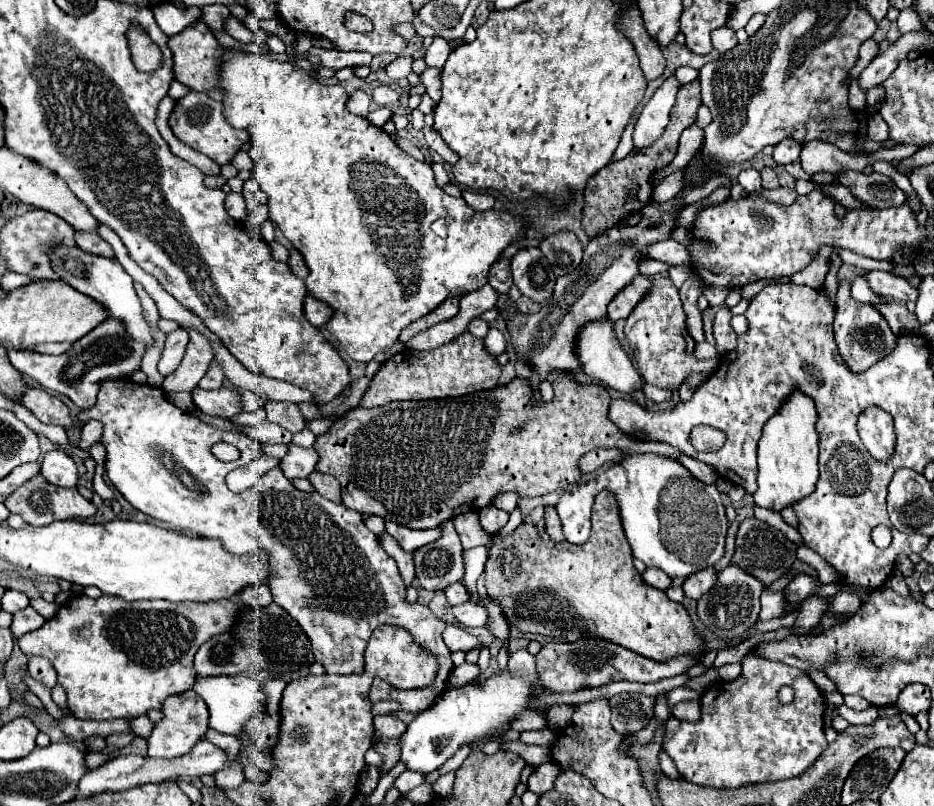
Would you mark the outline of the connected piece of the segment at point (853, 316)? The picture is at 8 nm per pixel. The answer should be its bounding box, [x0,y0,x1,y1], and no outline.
[834,282,896,372]

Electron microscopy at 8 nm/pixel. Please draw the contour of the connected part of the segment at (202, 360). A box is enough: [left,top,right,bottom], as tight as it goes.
[162,328,214,394]

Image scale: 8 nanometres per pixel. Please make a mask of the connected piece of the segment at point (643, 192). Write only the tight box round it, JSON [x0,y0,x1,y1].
[582,80,702,238]

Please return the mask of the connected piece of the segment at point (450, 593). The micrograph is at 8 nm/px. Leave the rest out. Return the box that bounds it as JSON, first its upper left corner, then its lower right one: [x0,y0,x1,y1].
[446,582,468,606]

